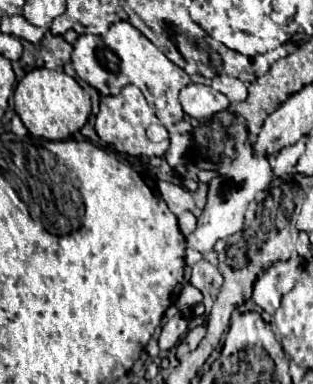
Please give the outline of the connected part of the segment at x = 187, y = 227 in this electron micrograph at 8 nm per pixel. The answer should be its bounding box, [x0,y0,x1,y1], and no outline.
[178,213,196,235]

